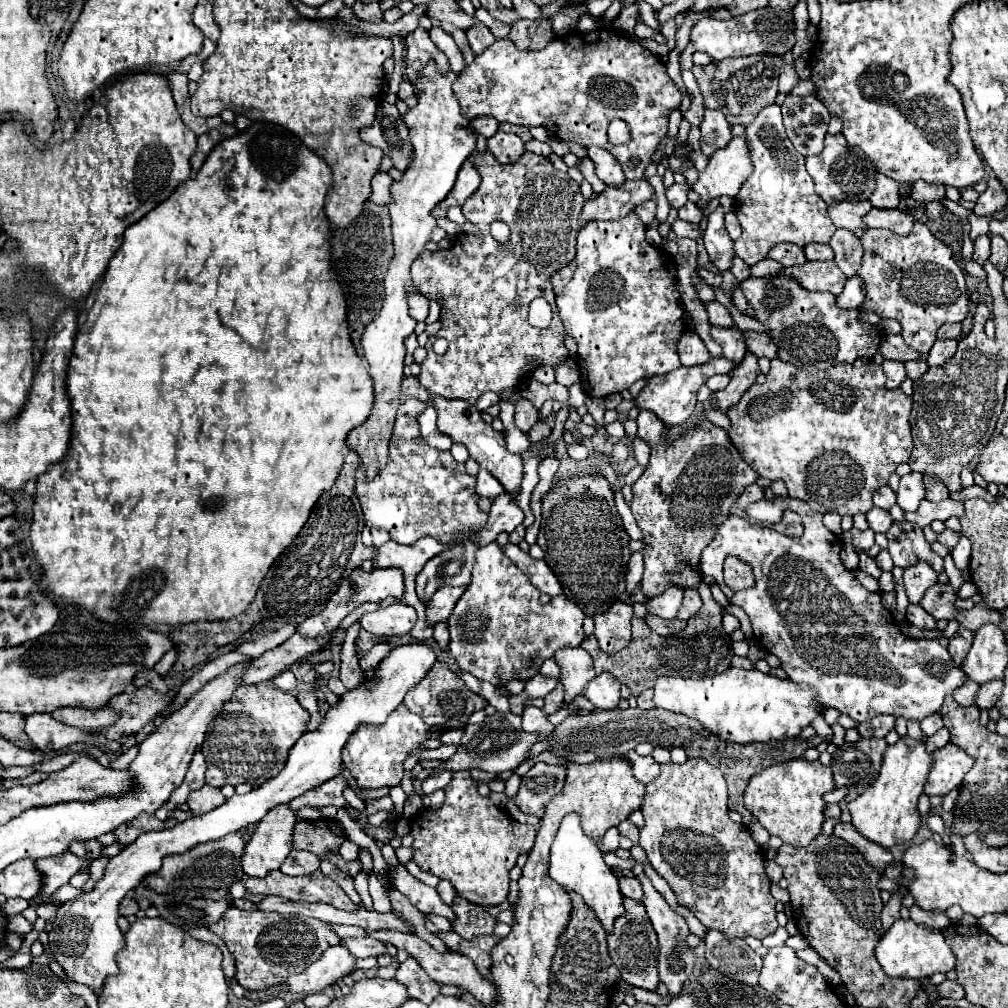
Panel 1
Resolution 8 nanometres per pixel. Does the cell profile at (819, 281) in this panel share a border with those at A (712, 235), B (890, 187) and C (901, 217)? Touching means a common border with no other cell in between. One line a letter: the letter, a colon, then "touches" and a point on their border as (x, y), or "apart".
A: apart
B: apart
C: apart

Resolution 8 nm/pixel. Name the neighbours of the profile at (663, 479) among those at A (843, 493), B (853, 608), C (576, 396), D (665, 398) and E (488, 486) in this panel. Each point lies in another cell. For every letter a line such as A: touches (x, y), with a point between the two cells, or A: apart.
A: touches (742, 456)
B: touches (709, 543)
C: apart
D: touches (656, 416)
E: apart

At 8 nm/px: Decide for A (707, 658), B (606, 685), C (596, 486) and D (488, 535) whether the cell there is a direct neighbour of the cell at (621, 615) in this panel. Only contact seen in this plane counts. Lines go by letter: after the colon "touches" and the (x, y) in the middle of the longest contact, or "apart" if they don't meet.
A: touches (619, 649)
B: apart
C: touches (606, 611)
D: apart

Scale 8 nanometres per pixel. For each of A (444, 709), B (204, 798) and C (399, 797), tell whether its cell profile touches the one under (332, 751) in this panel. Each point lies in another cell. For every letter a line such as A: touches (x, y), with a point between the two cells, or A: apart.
A: touches (418, 683)
B: touches (211, 809)
C: apart

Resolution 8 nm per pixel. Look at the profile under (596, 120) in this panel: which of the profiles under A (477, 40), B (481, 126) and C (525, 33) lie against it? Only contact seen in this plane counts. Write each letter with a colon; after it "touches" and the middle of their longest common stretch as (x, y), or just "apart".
A: touches (486, 48)
B: touches (488, 117)
C: touches (529, 50)

